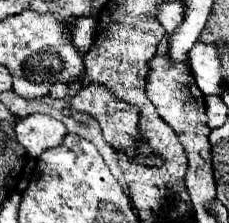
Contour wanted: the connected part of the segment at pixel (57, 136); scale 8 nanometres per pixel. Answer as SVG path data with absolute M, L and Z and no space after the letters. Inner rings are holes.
M30 114L16 122L18 142L26 148L32 158L38 158L42 152L56 148L68 134L66 126L44 114Z

